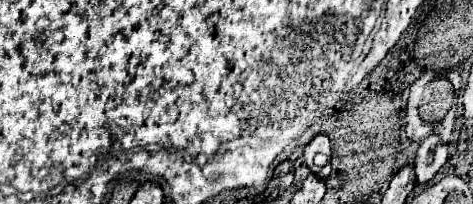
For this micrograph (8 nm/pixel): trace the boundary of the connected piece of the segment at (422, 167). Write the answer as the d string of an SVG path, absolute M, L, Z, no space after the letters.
M430 134L418 148L414 166L416 166L416 184L426 184L432 176L444 166L448 158L448 144L440 142L438 134Z

